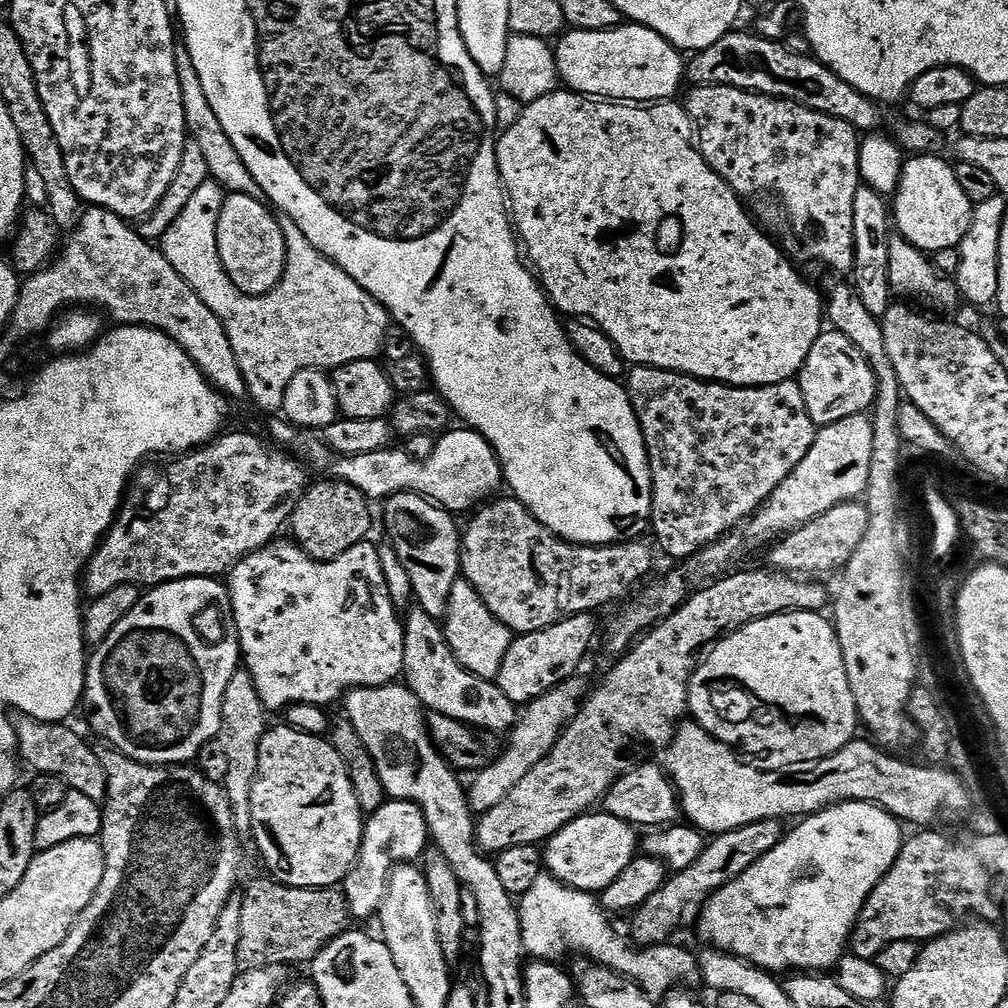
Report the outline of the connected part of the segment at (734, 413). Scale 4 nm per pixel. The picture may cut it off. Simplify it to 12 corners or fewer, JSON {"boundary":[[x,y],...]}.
{"boundary":[[636,366],[651,535],[676,560],[743,525],[818,426],[795,379]]}

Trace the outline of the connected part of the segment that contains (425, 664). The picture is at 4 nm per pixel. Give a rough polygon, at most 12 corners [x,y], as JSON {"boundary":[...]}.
{"boundary":[[403,617],[403,683],[429,713],[511,733],[518,706],[466,670],[437,617]]}

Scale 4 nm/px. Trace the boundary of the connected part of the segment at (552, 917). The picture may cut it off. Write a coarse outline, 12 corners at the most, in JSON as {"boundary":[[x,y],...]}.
{"boundary":[[553,876],[519,897],[524,950],[605,964],[653,998],[700,980],[676,942],[633,946],[593,893]]}

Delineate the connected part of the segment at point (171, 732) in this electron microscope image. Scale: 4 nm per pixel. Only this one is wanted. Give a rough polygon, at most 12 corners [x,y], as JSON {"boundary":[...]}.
{"boundary":[[211,576],[145,591],[86,660],[89,726],[134,762],[219,737],[241,667]]}

